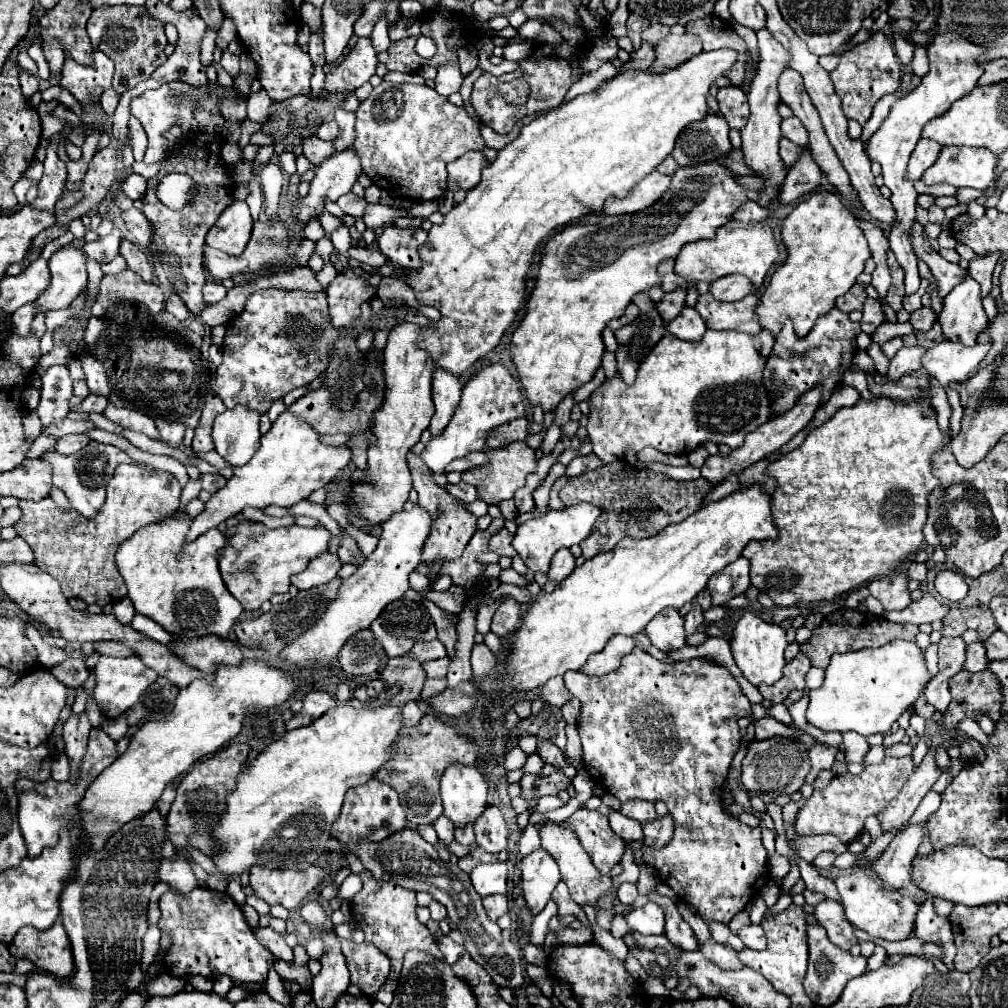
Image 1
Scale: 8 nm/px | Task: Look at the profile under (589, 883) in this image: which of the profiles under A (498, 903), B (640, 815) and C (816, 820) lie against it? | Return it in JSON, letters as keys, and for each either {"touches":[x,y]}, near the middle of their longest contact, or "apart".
{"A":"apart","B":"apart","C":"apart"}

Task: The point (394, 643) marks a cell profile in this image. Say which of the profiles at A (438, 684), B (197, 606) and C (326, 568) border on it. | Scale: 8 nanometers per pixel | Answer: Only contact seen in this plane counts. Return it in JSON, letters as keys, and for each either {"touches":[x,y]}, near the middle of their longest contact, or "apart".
{"A":"apart","B":"apart","C":"apart"}

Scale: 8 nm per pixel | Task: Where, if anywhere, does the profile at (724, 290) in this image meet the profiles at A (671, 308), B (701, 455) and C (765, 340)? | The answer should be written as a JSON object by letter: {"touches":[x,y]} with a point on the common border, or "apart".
{"A":"apart","B":"apart","C":"apart"}

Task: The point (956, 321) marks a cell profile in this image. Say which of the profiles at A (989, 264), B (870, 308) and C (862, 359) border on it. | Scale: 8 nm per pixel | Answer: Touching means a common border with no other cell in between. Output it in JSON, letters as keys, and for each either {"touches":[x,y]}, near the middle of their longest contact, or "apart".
{"A":{"touches":[979,285]},"B":"apart","C":"apart"}

